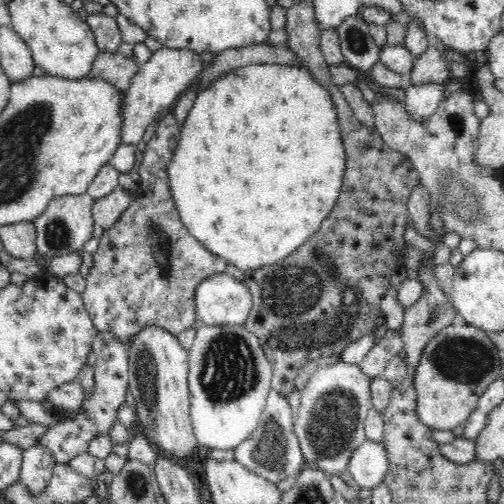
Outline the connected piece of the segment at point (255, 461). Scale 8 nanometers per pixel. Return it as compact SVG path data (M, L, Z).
M272 389L256 430L235 449L239 464L274 485L298 474L306 466L306 461L295 433L294 415L287 397Z

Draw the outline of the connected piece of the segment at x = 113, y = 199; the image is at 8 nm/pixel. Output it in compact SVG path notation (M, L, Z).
M118 185L110 194L103 196L92 205L93 222L98 231L109 229L126 210L133 199L133 194Z

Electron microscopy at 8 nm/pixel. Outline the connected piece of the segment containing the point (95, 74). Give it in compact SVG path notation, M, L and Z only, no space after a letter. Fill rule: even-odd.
M99 52L89 70L89 78L99 78L124 91L129 86L129 80L137 70L134 55L126 57L118 52Z

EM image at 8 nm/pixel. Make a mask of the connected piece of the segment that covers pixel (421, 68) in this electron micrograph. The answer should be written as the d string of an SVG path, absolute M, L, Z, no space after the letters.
M430 43L429 47L413 62L413 68L408 74L410 84L446 84L450 79L449 61L444 53L438 51L438 46Z

